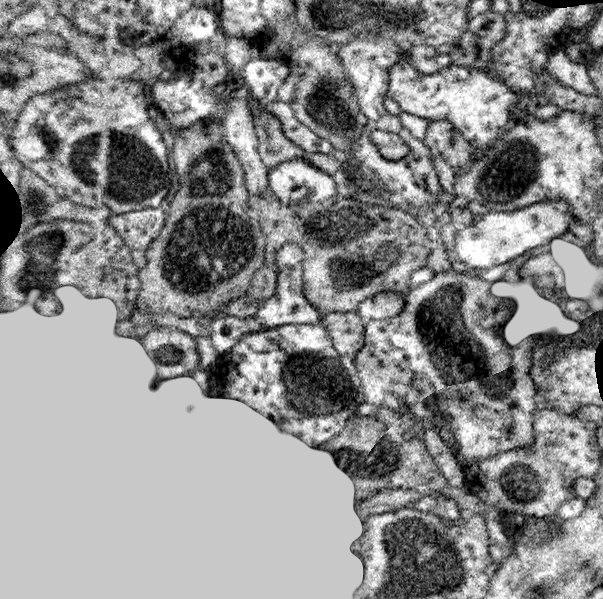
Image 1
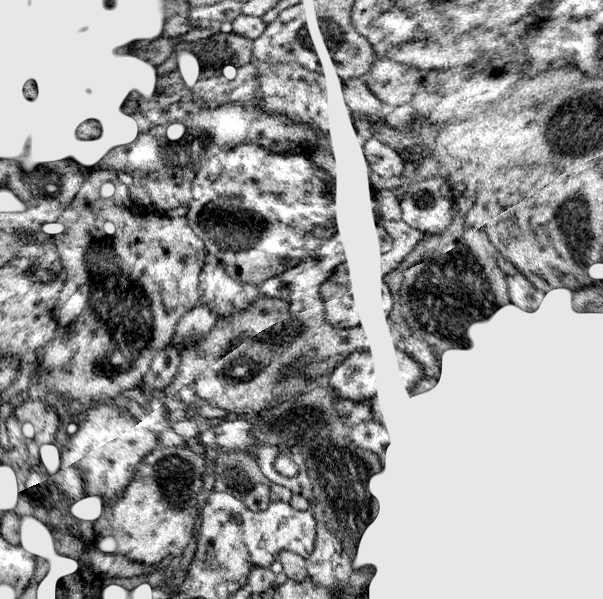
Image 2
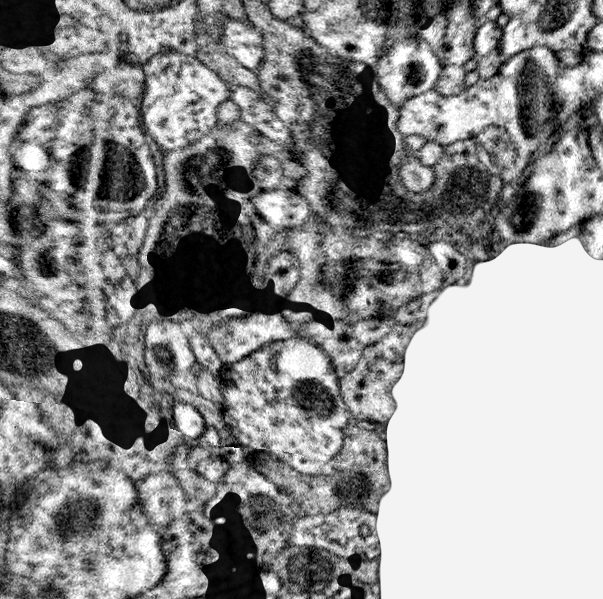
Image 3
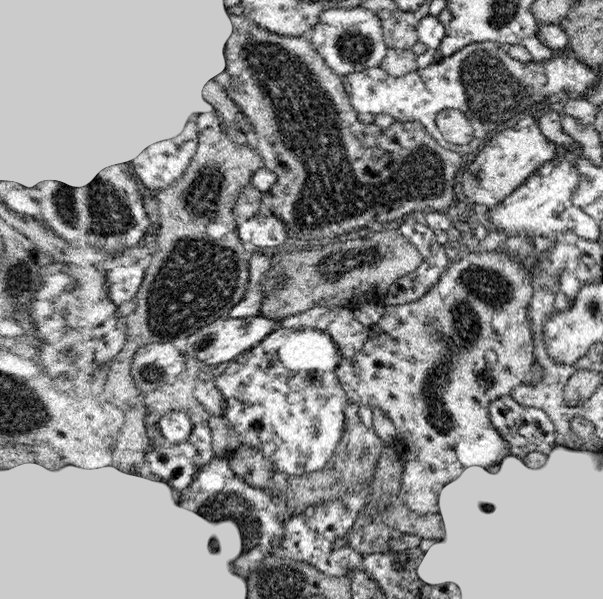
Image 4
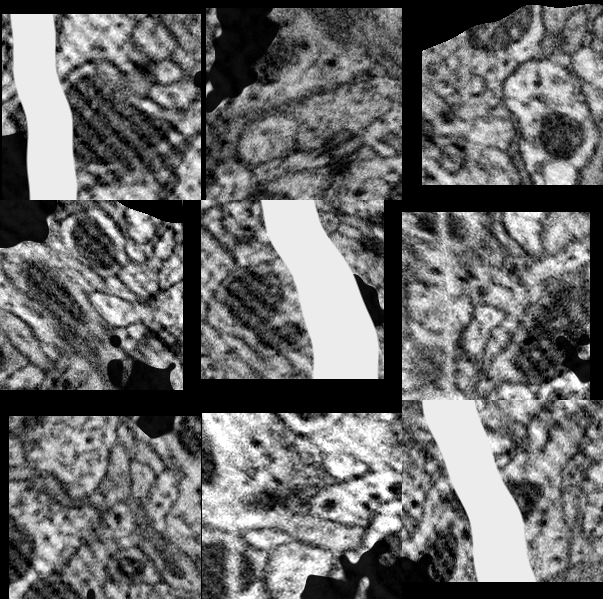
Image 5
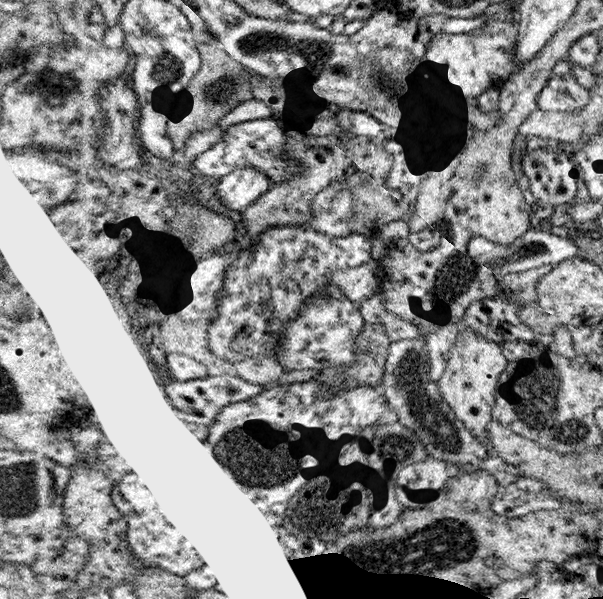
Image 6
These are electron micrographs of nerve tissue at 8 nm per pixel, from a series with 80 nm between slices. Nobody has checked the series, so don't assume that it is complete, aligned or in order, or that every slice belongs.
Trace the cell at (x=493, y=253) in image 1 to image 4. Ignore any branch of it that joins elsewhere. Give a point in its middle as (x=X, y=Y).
(x=544, y=203)

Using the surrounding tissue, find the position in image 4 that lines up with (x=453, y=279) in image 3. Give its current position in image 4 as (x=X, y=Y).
(x=428, y=253)

